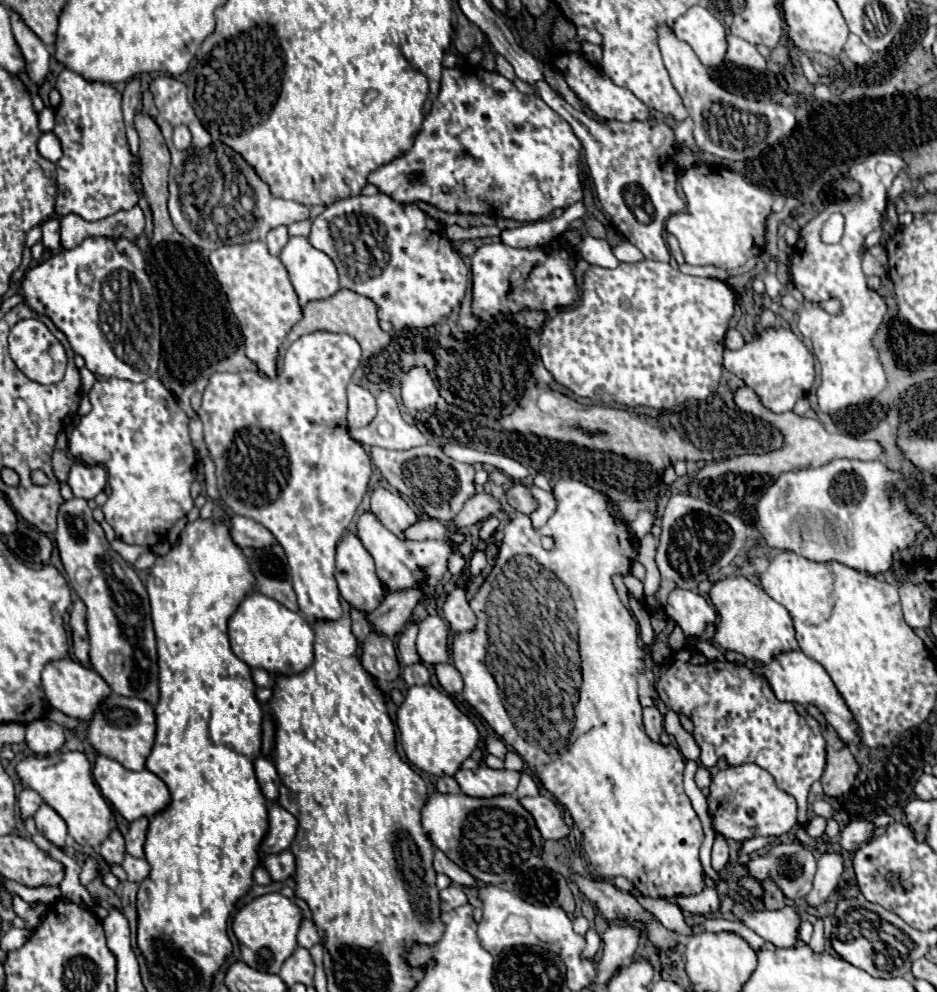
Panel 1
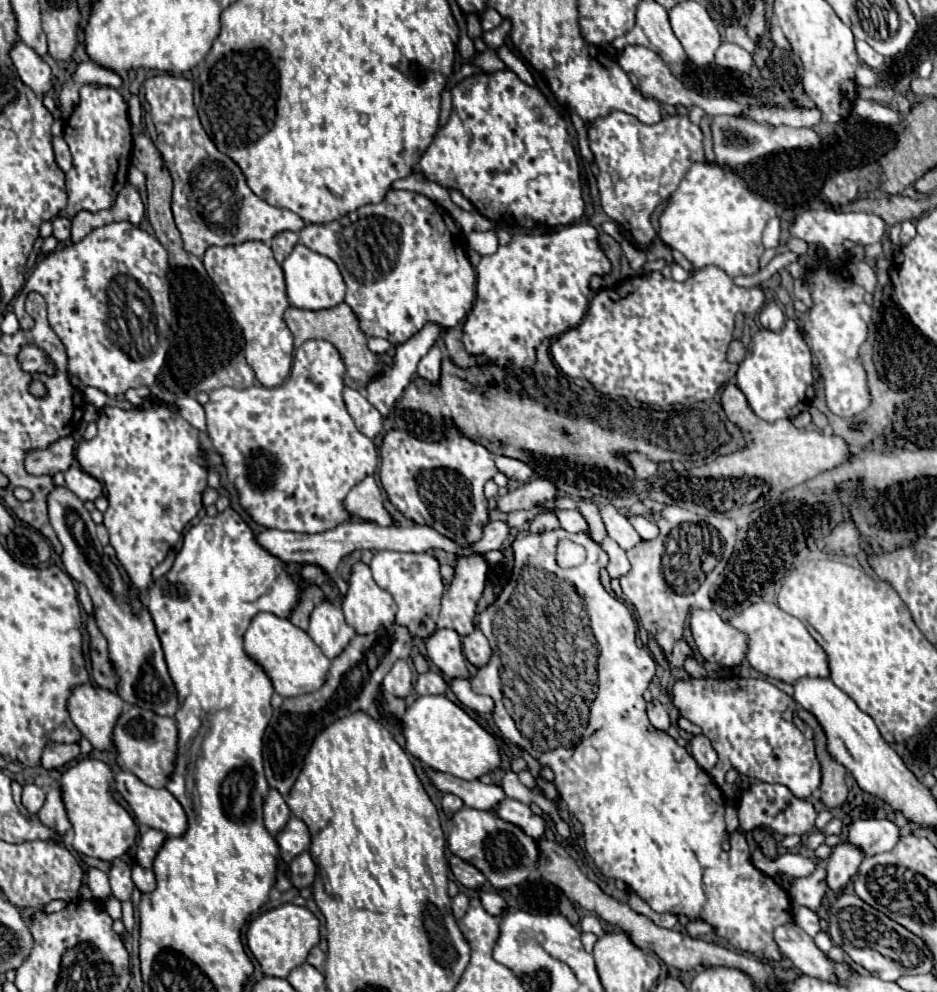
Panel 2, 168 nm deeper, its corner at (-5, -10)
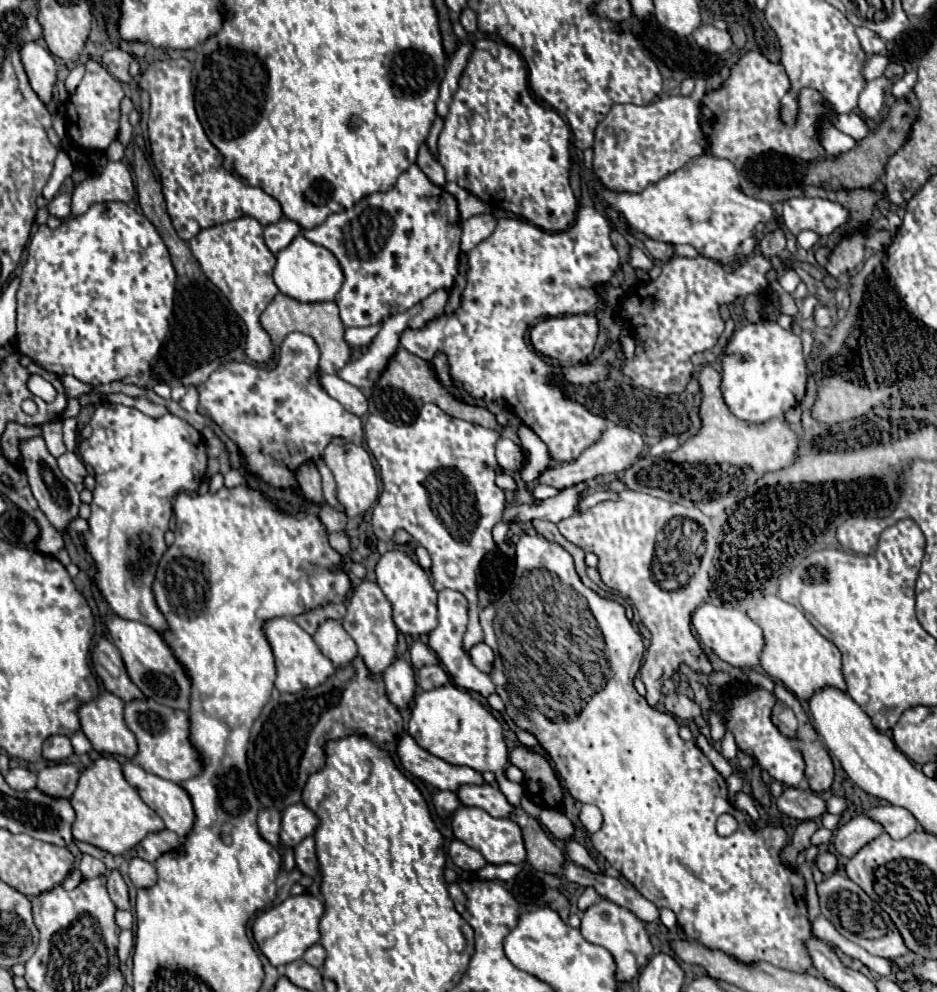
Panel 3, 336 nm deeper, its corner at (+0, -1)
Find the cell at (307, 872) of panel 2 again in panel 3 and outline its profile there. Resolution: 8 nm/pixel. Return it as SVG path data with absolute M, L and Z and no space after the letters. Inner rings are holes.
M306 837L300 845L294 847L294 859L296 867L302 875L316 877L318 875L318 859L314 851L314 837Z

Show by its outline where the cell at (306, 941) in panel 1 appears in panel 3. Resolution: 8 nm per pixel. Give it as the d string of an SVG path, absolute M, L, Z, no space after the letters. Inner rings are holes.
M316 943L316 945L312 945L312 947L308 947L306 949L306 953L304 953L304 957L302 957L306 963L310 963L312 967L316 967L316 969L320 969L322 965L324 965L324 959L326 959L326 951L324 951L324 947L320 945L320 943Z

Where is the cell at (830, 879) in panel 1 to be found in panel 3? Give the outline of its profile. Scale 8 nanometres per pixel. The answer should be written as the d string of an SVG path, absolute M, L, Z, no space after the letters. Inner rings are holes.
M858 815L854 819L850 819L848 823L840 825L836 831L834 831L834 839L832 839L832 845L834 845L834 851L836 855L840 857L854 857L868 841L872 841L874 837L878 837L882 833L882 825L864 817L864 815Z

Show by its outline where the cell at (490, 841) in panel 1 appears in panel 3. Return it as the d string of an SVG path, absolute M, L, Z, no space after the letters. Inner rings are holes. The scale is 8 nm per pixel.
M460 805L460 809L456 809L456 813L452 815L452 833L454 833L454 837L458 841L466 843L472 849L478 849L484 855L484 859L488 863L492 863L492 865L522 863L522 861L526 861L522 829L514 821L510 821L510 819L490 817L484 809Z

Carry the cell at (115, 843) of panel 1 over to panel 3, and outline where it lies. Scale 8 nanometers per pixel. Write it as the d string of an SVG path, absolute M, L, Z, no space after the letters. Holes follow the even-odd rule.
M114 869L114 871L110 871L106 877L108 877L108 893L110 893L114 905L116 905L118 909L126 909L126 911L128 911L128 909L130 909L128 887L126 887L126 883L124 883L120 871Z

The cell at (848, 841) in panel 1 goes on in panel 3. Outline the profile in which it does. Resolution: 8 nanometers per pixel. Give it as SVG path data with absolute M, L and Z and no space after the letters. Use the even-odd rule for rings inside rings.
M878 805L878 807L870 807L864 815L872 817L872 821L880 821L884 831L892 839L904 839L906 835L910 835L912 831L918 829L918 823L914 821L912 813L902 809L902 807Z

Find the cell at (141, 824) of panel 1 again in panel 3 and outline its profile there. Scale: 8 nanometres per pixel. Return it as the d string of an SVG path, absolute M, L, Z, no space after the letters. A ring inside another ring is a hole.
M168 829L148 833L138 845L136 845L136 855L144 861L154 863L162 853L174 851L180 847L180 837Z

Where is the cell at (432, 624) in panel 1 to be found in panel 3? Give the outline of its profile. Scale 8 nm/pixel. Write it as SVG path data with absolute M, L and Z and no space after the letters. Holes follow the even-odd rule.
M444 589L438 593L438 627L428 635L428 645L432 647L432 651L438 655L440 663L446 667L446 671L450 673L452 681L466 689L466 691L474 691L474 693L480 693L482 697L488 697L490 693L494 693L494 683L490 681L490 677L486 673L480 673L468 653L464 651L462 647L462 635L466 631L466 623L468 623L468 601L462 593L456 593L456 591L450 591L450 589Z

